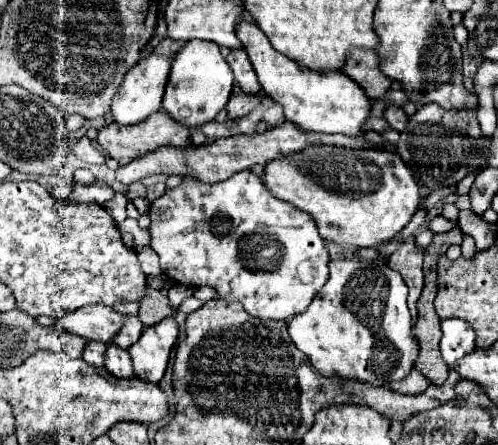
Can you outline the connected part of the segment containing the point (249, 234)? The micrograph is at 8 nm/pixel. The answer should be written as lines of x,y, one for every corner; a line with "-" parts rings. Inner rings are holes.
251,170
237,172
225,182
215,184
183,178
179,186
169,188
161,198
151,202
149,216
151,248
161,258
161,270
167,278
191,288
211,286
225,302
241,302
251,316
289,320
311,304
329,278
329,252
313,216
289,202
273,198
263,180

